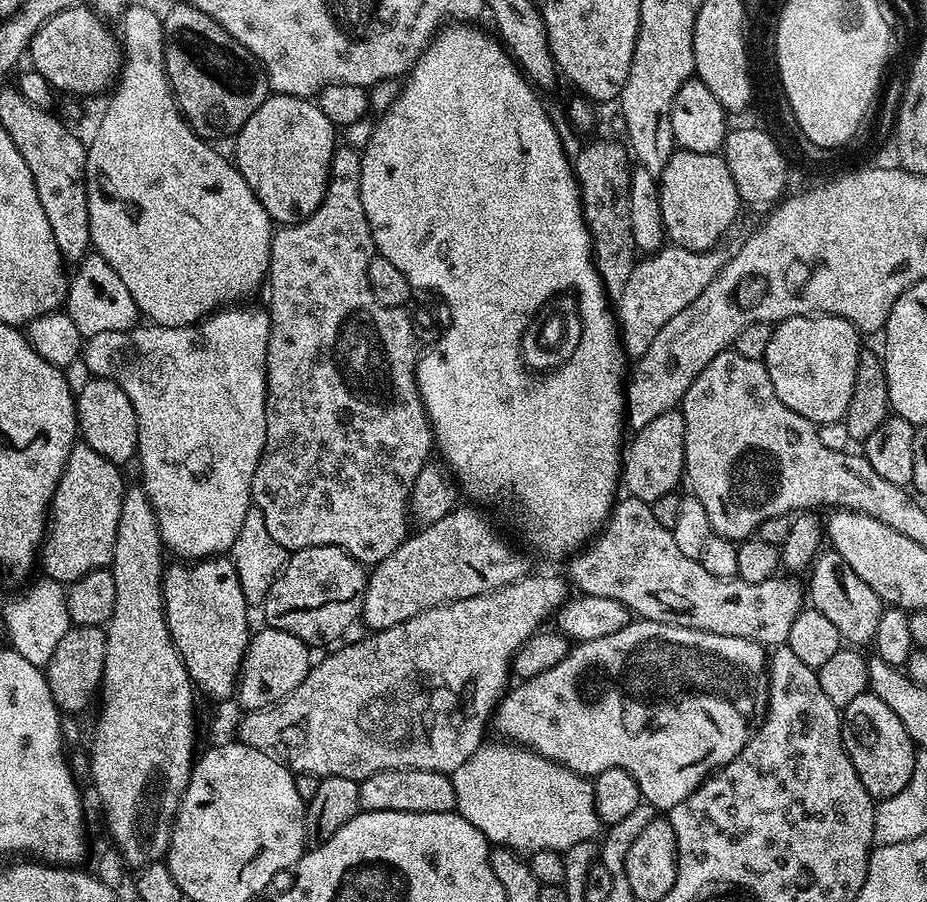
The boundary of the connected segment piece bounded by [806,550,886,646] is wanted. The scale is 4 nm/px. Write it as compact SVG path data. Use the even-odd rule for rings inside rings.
M831 550L821 551L820 555L812 562L808 584L806 580L806 592L810 597L811 607L817 608L830 622L834 622L834 627L838 629L841 641L852 646L864 646L874 638L878 630L878 618L882 618L886 607L883 600L854 574L854 570L842 566L840 555Z

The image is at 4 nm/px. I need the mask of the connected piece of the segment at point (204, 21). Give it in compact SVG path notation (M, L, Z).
M187 2L176 4L167 13L163 13L164 21L164 73L168 76L168 82L172 85L172 94L176 103L180 106L180 112L184 115L189 126L203 136L209 142L217 142L223 136L235 137L241 126L262 106L262 102L270 95L268 87L268 75L264 73L264 66L259 60L246 50L214 18L208 14L202 14L194 6Z

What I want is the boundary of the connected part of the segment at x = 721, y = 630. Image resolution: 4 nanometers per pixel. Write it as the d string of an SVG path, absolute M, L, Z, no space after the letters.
M625 495L613 507L612 515L595 539L583 550L577 551L567 564L567 579L577 593L598 598L614 598L614 602L622 602L622 606L626 606L629 613L635 614L641 620L657 620L660 624L746 638L765 646L780 646L787 641L790 626L794 626L794 618L798 618L806 604L805 589L796 578L773 578L761 584L742 582L739 578L714 578L714 574L709 574L699 560L686 558L686 554L678 550L672 530L662 526L662 522L654 518L652 505L630 495Z

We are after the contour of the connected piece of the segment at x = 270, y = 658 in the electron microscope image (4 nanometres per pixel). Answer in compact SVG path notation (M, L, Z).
M267 626L261 629L261 632L251 633L234 693L234 700L241 704L244 712L268 708L280 700L285 700L290 693L298 690L298 686L302 686L306 674L314 663L314 656L308 653L311 652L309 645L294 638L294 634Z

